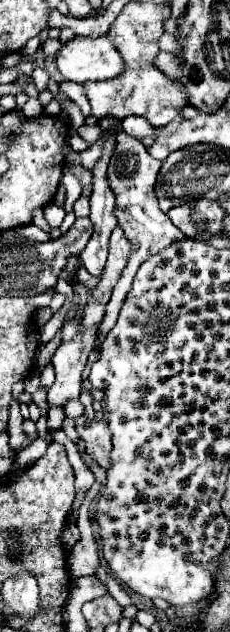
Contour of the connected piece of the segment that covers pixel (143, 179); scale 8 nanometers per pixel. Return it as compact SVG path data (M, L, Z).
M117 132L117 146L113 150L113 156L111 156L111 162L109 162L109 170L107 170L107 180L109 180L109 186L111 190L115 192L117 196L117 220L119 220L119 226L123 228L127 240L131 242L131 254L129 254L129 262L125 266L125 270L121 272L121 278L119 282L115 284L113 288L113 294L111 294L111 300L107 304L107 310L105 310L105 316L101 320L101 326L99 326L99 334L97 334L97 342L101 342L107 332L115 326L117 322L117 314L125 302L125 296L127 292L131 290L131 282L133 282L133 276L135 272L139 270L139 266L149 258L153 256L155 252L159 252L159 248L167 248L173 240L184 240L186 236L181 236L181 230L173 226L173 222L167 218L167 214L163 214L157 206L157 198L153 196L153 184L157 180L157 172L161 168L161 162L155 160L147 148L143 146L141 140L125 134L125 132Z

